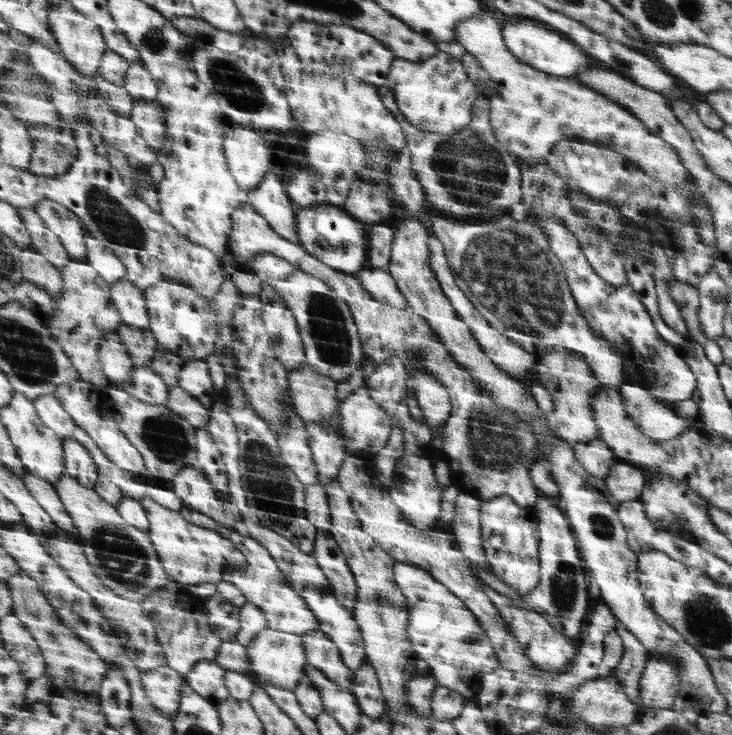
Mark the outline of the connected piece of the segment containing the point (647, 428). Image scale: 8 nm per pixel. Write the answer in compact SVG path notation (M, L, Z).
M625 382L618 391L639 431L652 437L652 440L676 439L690 428L704 434L712 434L707 430L706 425L698 430L694 426L695 419L684 419L672 406L664 404L662 400L638 383Z

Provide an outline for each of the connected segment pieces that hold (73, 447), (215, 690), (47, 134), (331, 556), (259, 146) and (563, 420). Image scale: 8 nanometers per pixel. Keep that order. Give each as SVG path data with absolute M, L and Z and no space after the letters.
M64 438L63 452L66 458L66 474L75 477L87 489L92 489L99 474L88 449L77 440Z
M214 661L200 662L200 668L194 668L186 674L188 687L200 696L208 696L212 704L220 704L222 700L230 698L229 691L224 684L225 669Z
M44 126L29 128L29 132L35 142L35 158L28 168L30 172L54 178L70 171L78 156L70 130Z
M319 529L312 553L335 590L336 600L352 611L358 598L358 584L350 562L330 530Z
M228 126L223 132L223 152L240 189L252 192L264 182L272 166L266 150L264 140L252 128Z
M552 347L543 358L537 360L535 372L538 382L542 383L552 395L555 409L550 426L557 435L572 447L586 441L601 440L598 425L594 422L592 397L601 389L601 382L594 376L585 358L578 353L567 351L564 347Z

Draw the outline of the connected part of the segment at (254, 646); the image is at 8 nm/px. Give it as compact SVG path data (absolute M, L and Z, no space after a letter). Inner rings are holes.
M265 628L248 644L248 656L250 656L252 672L256 672L254 680L257 683L268 682L278 688L293 691L302 682L307 656L301 635Z

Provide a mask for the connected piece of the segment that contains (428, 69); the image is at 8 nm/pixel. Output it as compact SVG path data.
M438 51L430 59L420 62L396 58L395 62L392 63L390 77L386 83L394 93L396 106L403 113L405 120L412 125L416 125L416 128L438 134L452 134L454 131L471 124L473 103L479 95L472 81L468 79L466 70L462 67L460 61L443 51Z

